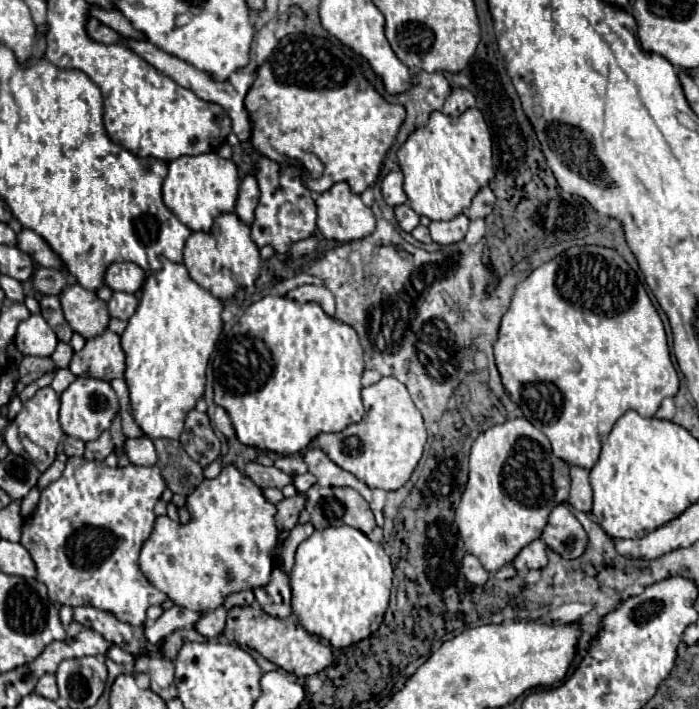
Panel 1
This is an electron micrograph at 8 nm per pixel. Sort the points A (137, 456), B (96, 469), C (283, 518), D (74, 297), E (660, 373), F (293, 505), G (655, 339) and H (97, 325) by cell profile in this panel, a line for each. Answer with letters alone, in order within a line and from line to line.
A
B
C F
D H
E G

